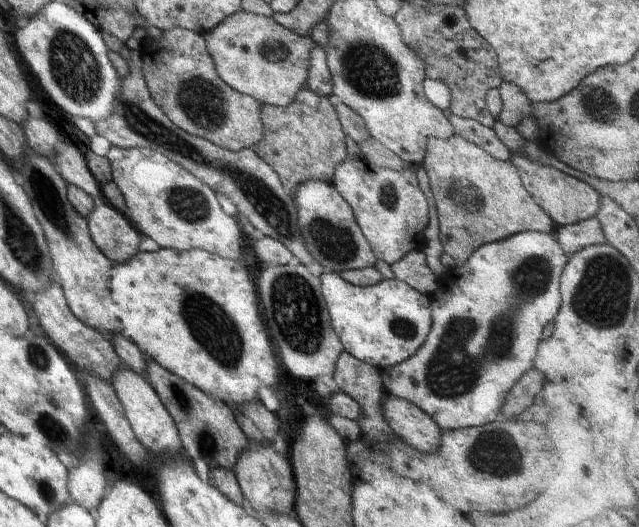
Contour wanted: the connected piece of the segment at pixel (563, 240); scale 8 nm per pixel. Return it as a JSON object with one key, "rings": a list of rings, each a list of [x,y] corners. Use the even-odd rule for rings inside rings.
{"rings":[[[597,216],[576,224],[558,227],[555,236],[559,247],[569,257],[589,246],[607,243]]]}

